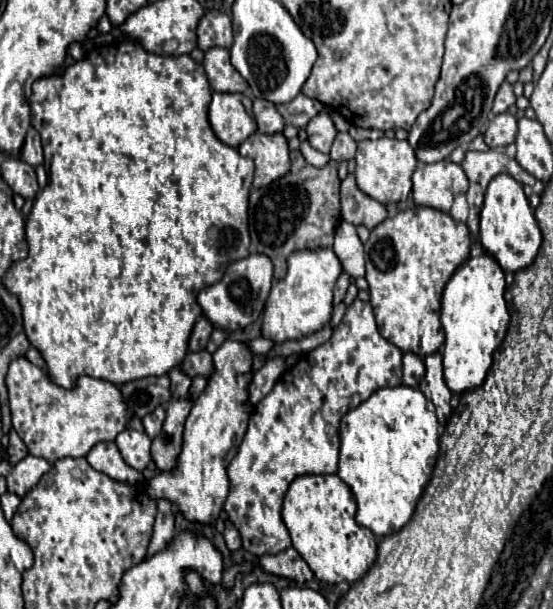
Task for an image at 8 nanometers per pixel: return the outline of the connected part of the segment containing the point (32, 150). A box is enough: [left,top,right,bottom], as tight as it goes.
[19,127,43,167]

